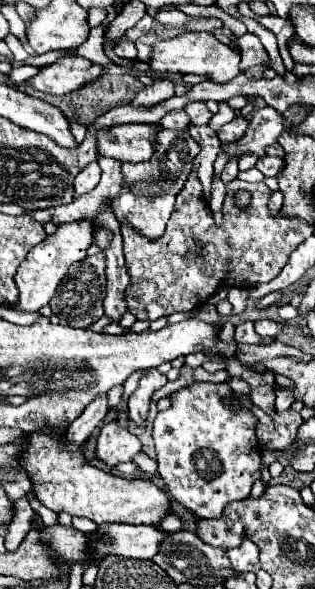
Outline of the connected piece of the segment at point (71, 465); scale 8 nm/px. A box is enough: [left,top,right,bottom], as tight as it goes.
[16,431,170,525]

